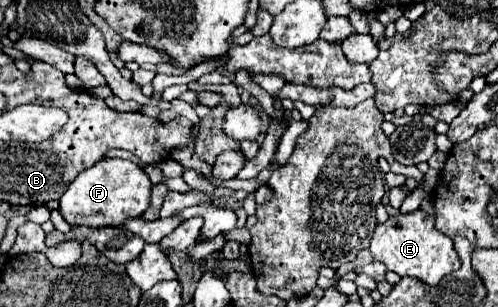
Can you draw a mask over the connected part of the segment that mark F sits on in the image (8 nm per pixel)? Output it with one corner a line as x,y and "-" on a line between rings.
101,159
93,167
81,171
75,181
59,199
59,211
69,225
89,225
89,227
121,227
129,217
141,217
149,207
151,181
147,173
125,159

